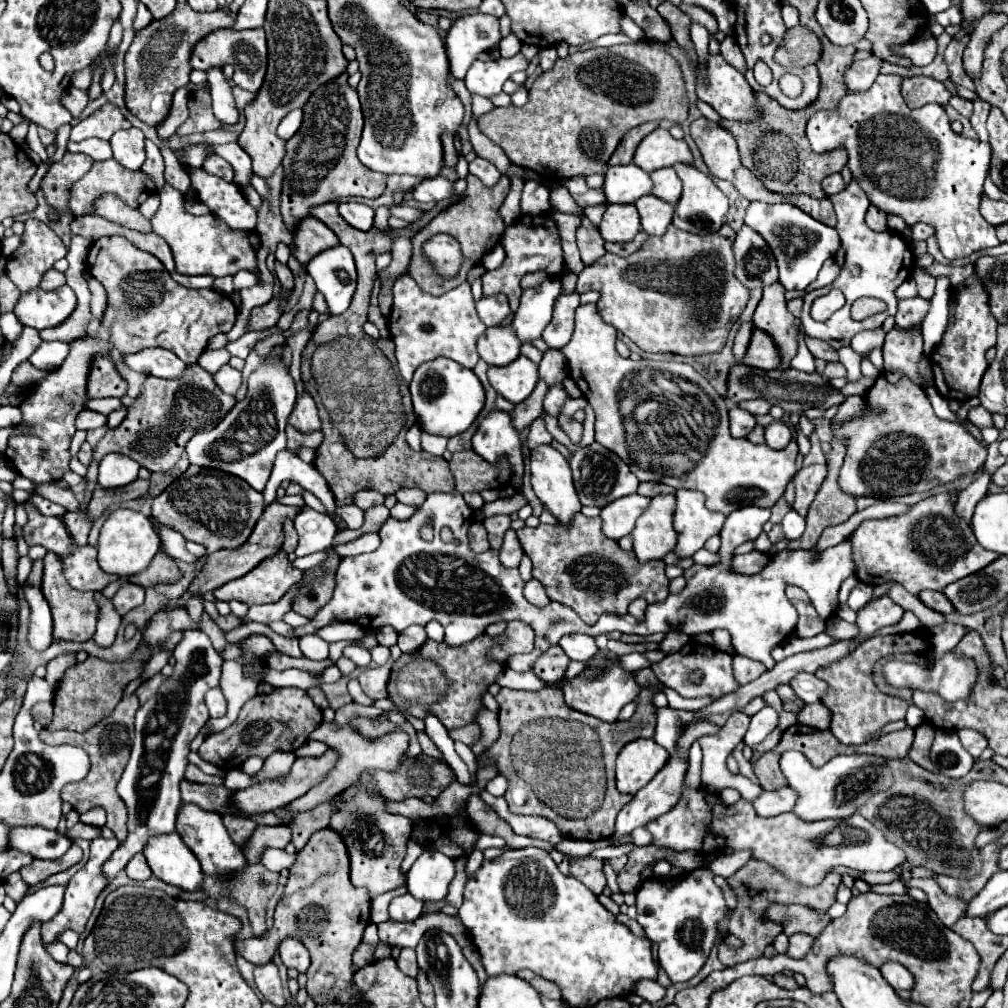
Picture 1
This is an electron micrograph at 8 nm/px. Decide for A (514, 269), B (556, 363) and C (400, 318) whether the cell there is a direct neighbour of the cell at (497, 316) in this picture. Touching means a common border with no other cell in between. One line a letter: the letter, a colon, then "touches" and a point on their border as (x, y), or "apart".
A: touches (505, 296)
B: apart
C: touches (478, 316)

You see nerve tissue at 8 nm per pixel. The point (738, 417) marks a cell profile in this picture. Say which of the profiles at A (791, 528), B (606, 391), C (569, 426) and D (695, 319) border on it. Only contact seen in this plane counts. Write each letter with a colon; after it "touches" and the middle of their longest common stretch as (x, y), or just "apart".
A: apart
B: touches (734, 436)
C: apart
D: apart

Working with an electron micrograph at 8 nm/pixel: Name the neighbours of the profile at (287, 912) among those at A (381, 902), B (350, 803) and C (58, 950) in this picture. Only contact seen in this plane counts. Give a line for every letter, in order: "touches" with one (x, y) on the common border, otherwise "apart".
A: touches (370, 910)
B: touches (349, 862)
C: apart

